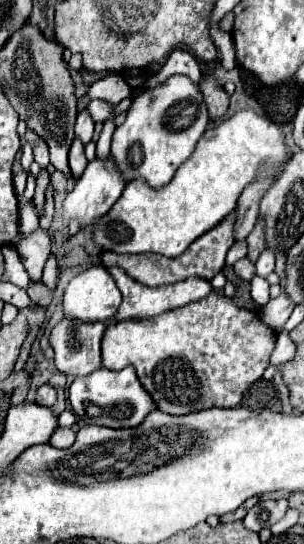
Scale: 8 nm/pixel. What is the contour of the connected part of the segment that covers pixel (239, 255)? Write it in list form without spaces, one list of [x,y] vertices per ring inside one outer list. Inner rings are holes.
[[[235,241],[233,243],[233,247],[229,249],[229,253],[227,253],[227,265],[233,265],[235,261],[239,261],[239,259],[243,259],[247,255],[247,243],[245,241]]]

